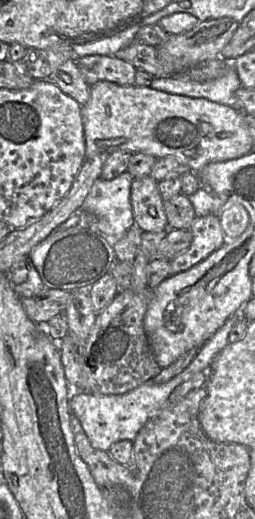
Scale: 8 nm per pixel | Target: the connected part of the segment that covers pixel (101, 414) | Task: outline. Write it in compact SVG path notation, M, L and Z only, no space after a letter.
M237 314L230 317L223 326L203 344L190 365L180 374L165 383L148 380L135 389L121 395L94 395L88 392L73 392L70 395L70 411L76 417L86 433L92 447L109 451L113 444L122 441L134 441L147 421L160 412L168 403L168 397L183 382L193 374L207 371L215 357L228 344L228 336L237 321Z

